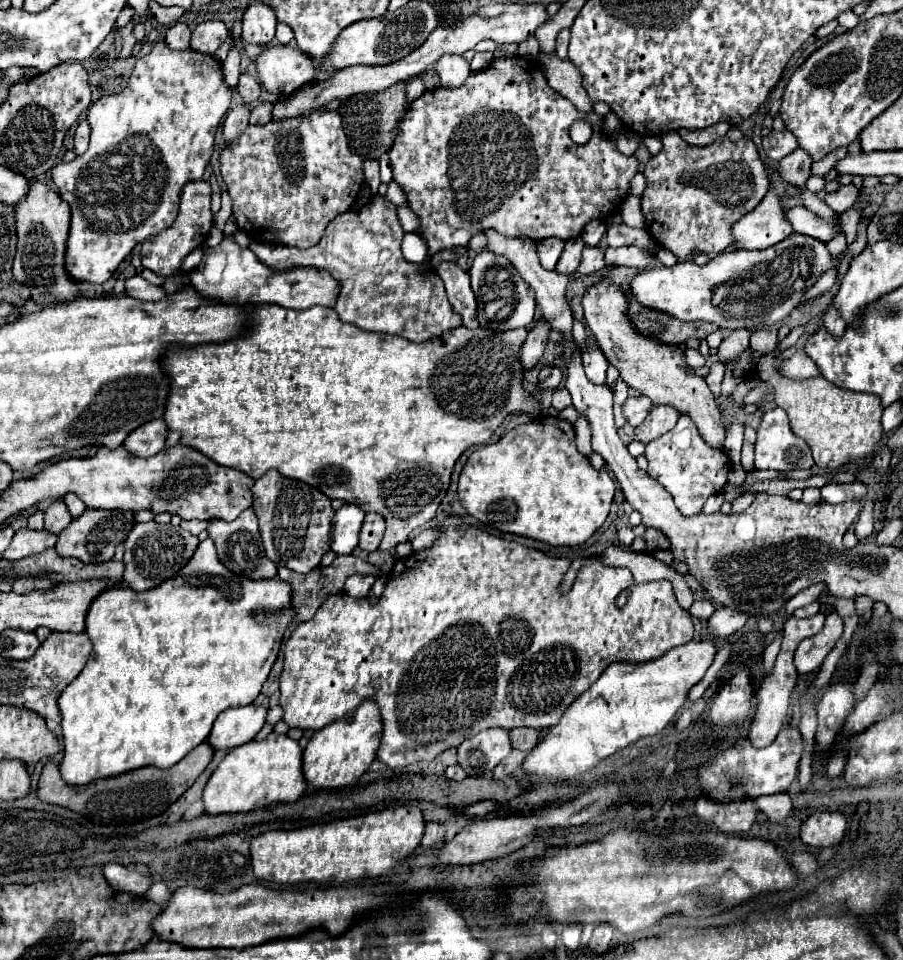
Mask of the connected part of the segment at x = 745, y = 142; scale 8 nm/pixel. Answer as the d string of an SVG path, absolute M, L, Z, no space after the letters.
M677 132L663 134L661 142L663 150L655 158L651 158L643 168L643 176L647 178L647 188L641 194L645 230L655 238L659 246L671 250L679 260L685 260L695 252L719 254L727 250L733 244L733 222L737 222L745 212L753 210L769 190L769 176L765 164L759 158L757 146L751 138L741 138L733 142L727 136L723 136L709 146L695 148L683 142Z

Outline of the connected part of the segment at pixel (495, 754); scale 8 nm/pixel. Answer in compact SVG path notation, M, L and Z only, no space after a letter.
M483 730L459 746L459 764L473 778L493 778L493 768L511 754L507 730Z

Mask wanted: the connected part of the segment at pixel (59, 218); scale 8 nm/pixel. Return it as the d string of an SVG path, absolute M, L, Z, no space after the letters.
M31 180L29 194L25 194L25 198L15 206L15 218L17 218L17 254L13 262L13 276L27 286L29 298L33 298L37 306L75 300L79 296L77 294L79 282L73 282L63 266L71 222L69 204L61 200L61 196L51 186L39 180Z

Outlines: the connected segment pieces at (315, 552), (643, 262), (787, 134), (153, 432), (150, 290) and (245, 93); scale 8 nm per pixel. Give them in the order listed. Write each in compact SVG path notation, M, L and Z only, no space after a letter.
M269 470L265 476L255 480L253 488L253 510L259 518L259 534L267 556L277 566L287 566L295 572L311 572L319 566L321 556L329 550L333 508L331 500L317 488L281 476L277 470Z
M635 246L625 248L607 248L605 250L605 262L607 266L633 266L633 268L649 268L653 264L656 255Z
M771 130L771 136L763 136L763 148L771 160L781 160L797 148L797 138L791 130Z
M153 420L153 422L147 422L145 426L133 430L125 438L123 446L137 456L149 458L165 448L167 434L169 434L169 428L167 428L165 420Z
M133 276L129 280L125 280L125 294L137 298L137 300L159 300L165 296L163 288L149 284L147 280L143 280L141 276Z
M241 74L239 76L239 84L237 84L237 92L241 94L241 98L243 98L245 104L251 104L251 102L255 102L259 98L261 86L259 86L259 82L253 76Z

